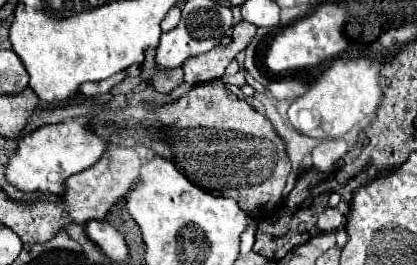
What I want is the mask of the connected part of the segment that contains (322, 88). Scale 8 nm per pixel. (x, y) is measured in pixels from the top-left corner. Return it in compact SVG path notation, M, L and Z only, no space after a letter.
M360 57L360 59L336 59L314 83L312 87L288 107L288 121L292 127L312 139L336 139L348 133L362 119L372 115L382 99L382 89L378 83L380 63Z

